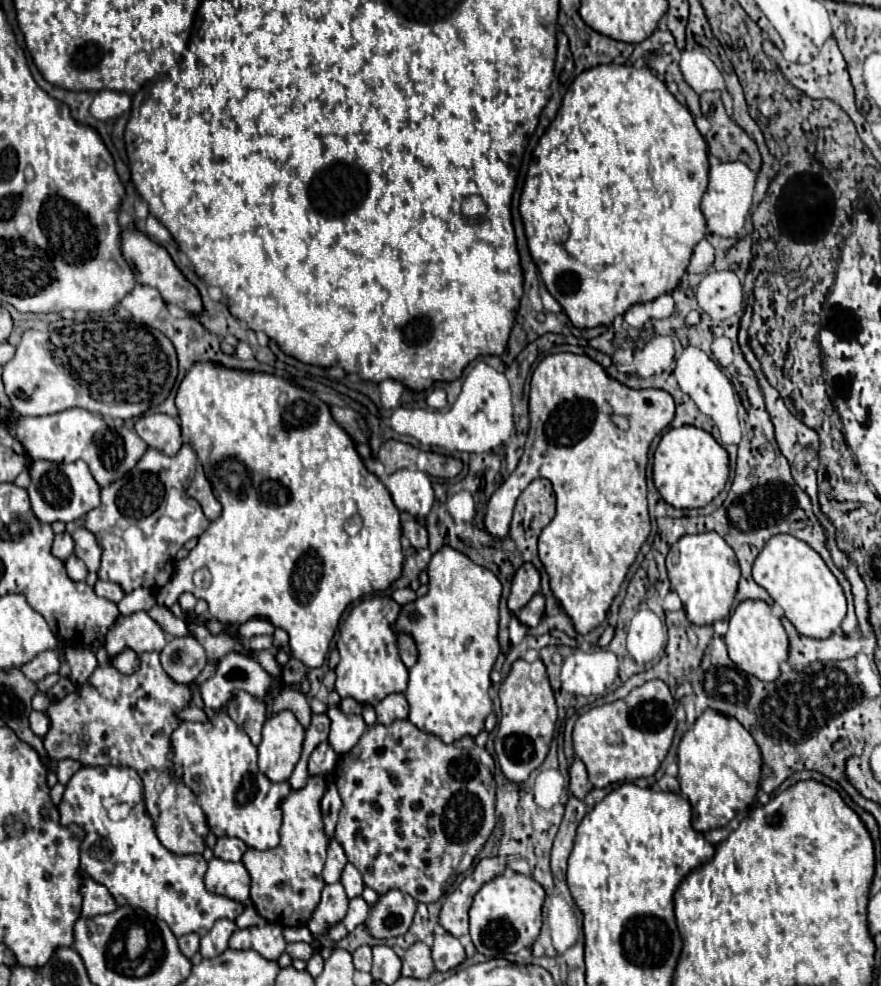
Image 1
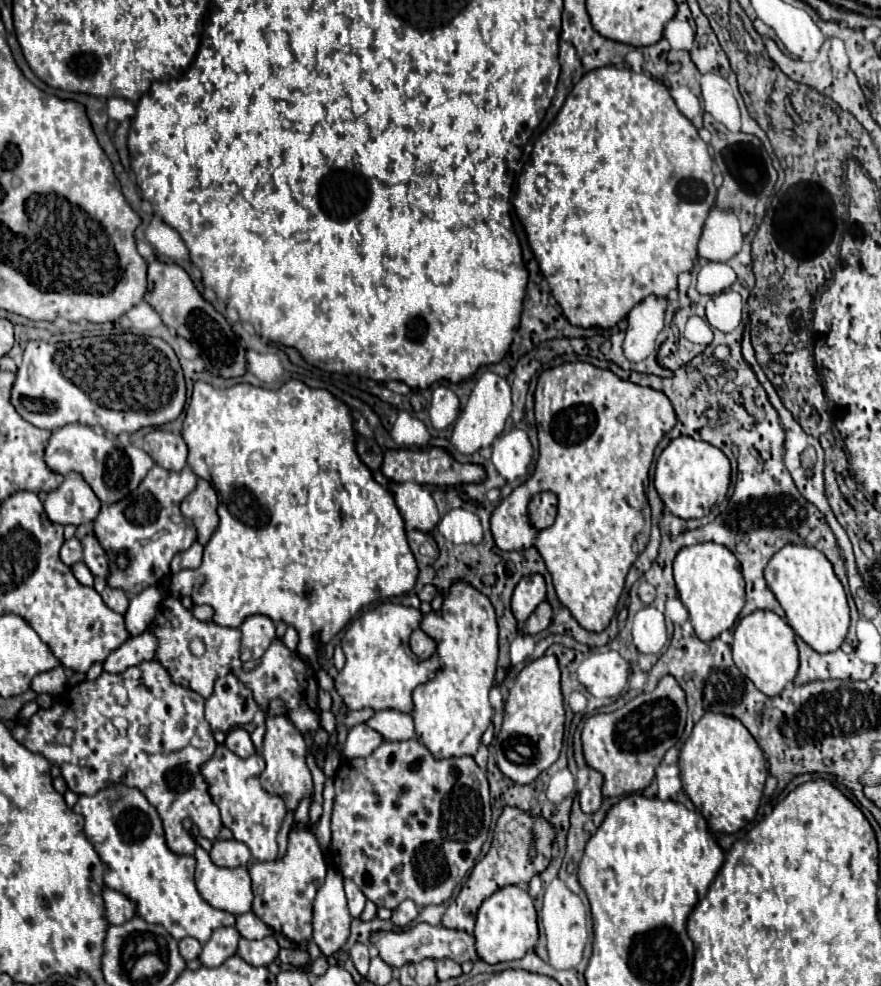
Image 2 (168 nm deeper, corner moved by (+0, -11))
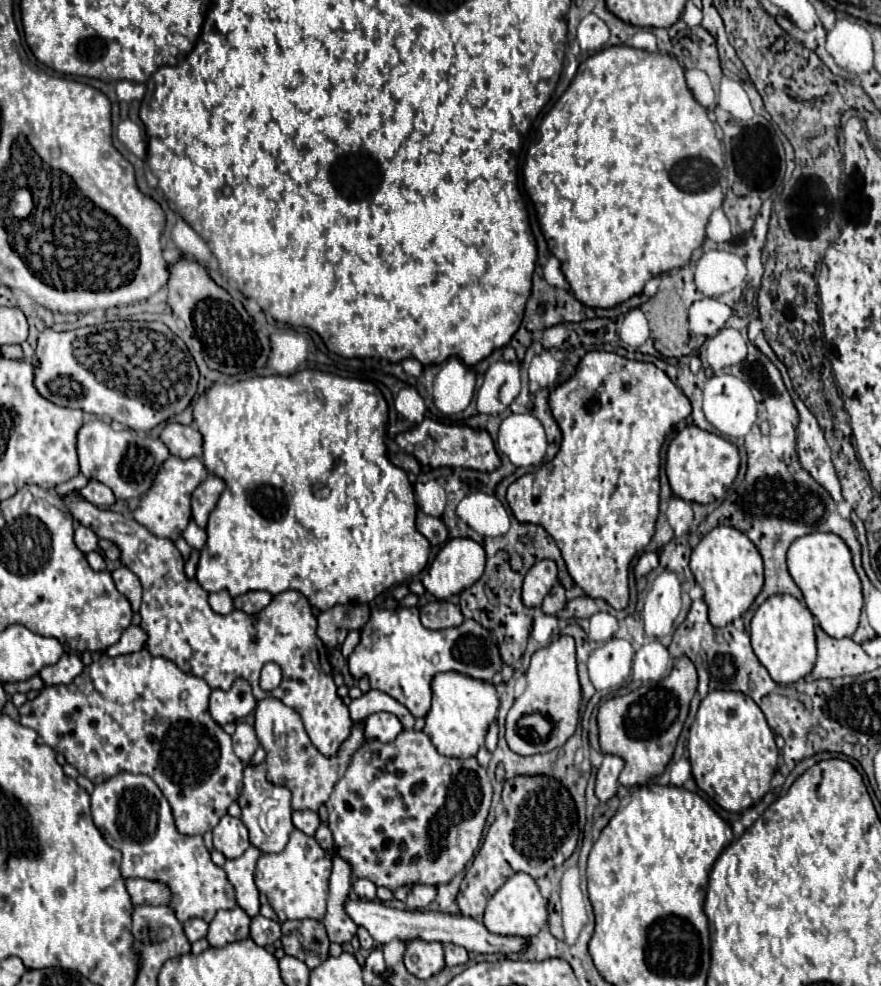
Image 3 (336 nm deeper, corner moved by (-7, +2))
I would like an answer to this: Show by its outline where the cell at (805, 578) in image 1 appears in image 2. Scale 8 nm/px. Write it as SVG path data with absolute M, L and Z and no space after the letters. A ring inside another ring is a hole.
M786 544L772 556L764 576L784 608L788 624L808 646L812 646L816 652L832 652L840 648L850 626L850 608L846 602L846 592L836 578L830 560L820 550Z

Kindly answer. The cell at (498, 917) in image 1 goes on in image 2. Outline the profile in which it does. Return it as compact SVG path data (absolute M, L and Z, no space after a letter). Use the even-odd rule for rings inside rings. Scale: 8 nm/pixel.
M506 886L494 892L490 898L482 902L476 914L474 938L478 956L488 964L522 958L538 942L538 922L532 896L520 886Z

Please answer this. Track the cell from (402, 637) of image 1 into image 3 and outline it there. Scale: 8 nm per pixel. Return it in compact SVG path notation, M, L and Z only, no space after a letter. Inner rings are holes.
M433 601L421 607L421 623L433 631L447 629L447 627L459 627L463 619L465 617L461 617L459 607L447 601Z

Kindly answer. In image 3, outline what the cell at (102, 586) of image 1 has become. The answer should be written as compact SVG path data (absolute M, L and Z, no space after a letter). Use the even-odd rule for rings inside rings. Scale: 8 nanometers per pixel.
M119 567L111 575L113 575L113 581L115 581L119 593L123 593L129 599L133 611L137 611L141 605L141 581L139 581L139 577L127 567Z

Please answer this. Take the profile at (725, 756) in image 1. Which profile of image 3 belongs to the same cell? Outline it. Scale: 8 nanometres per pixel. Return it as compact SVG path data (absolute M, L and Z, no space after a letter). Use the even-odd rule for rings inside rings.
M711 691L699 705L689 729L689 763L697 787L725 811L741 813L757 805L771 789L779 749L765 715L751 697L735 691Z

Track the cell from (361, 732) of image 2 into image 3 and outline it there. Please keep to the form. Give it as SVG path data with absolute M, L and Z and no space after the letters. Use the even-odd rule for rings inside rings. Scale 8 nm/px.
M373 713L367 717L367 721L363 725L365 725L363 727L365 739L379 739L383 743L393 741L403 729L399 719L391 713Z

